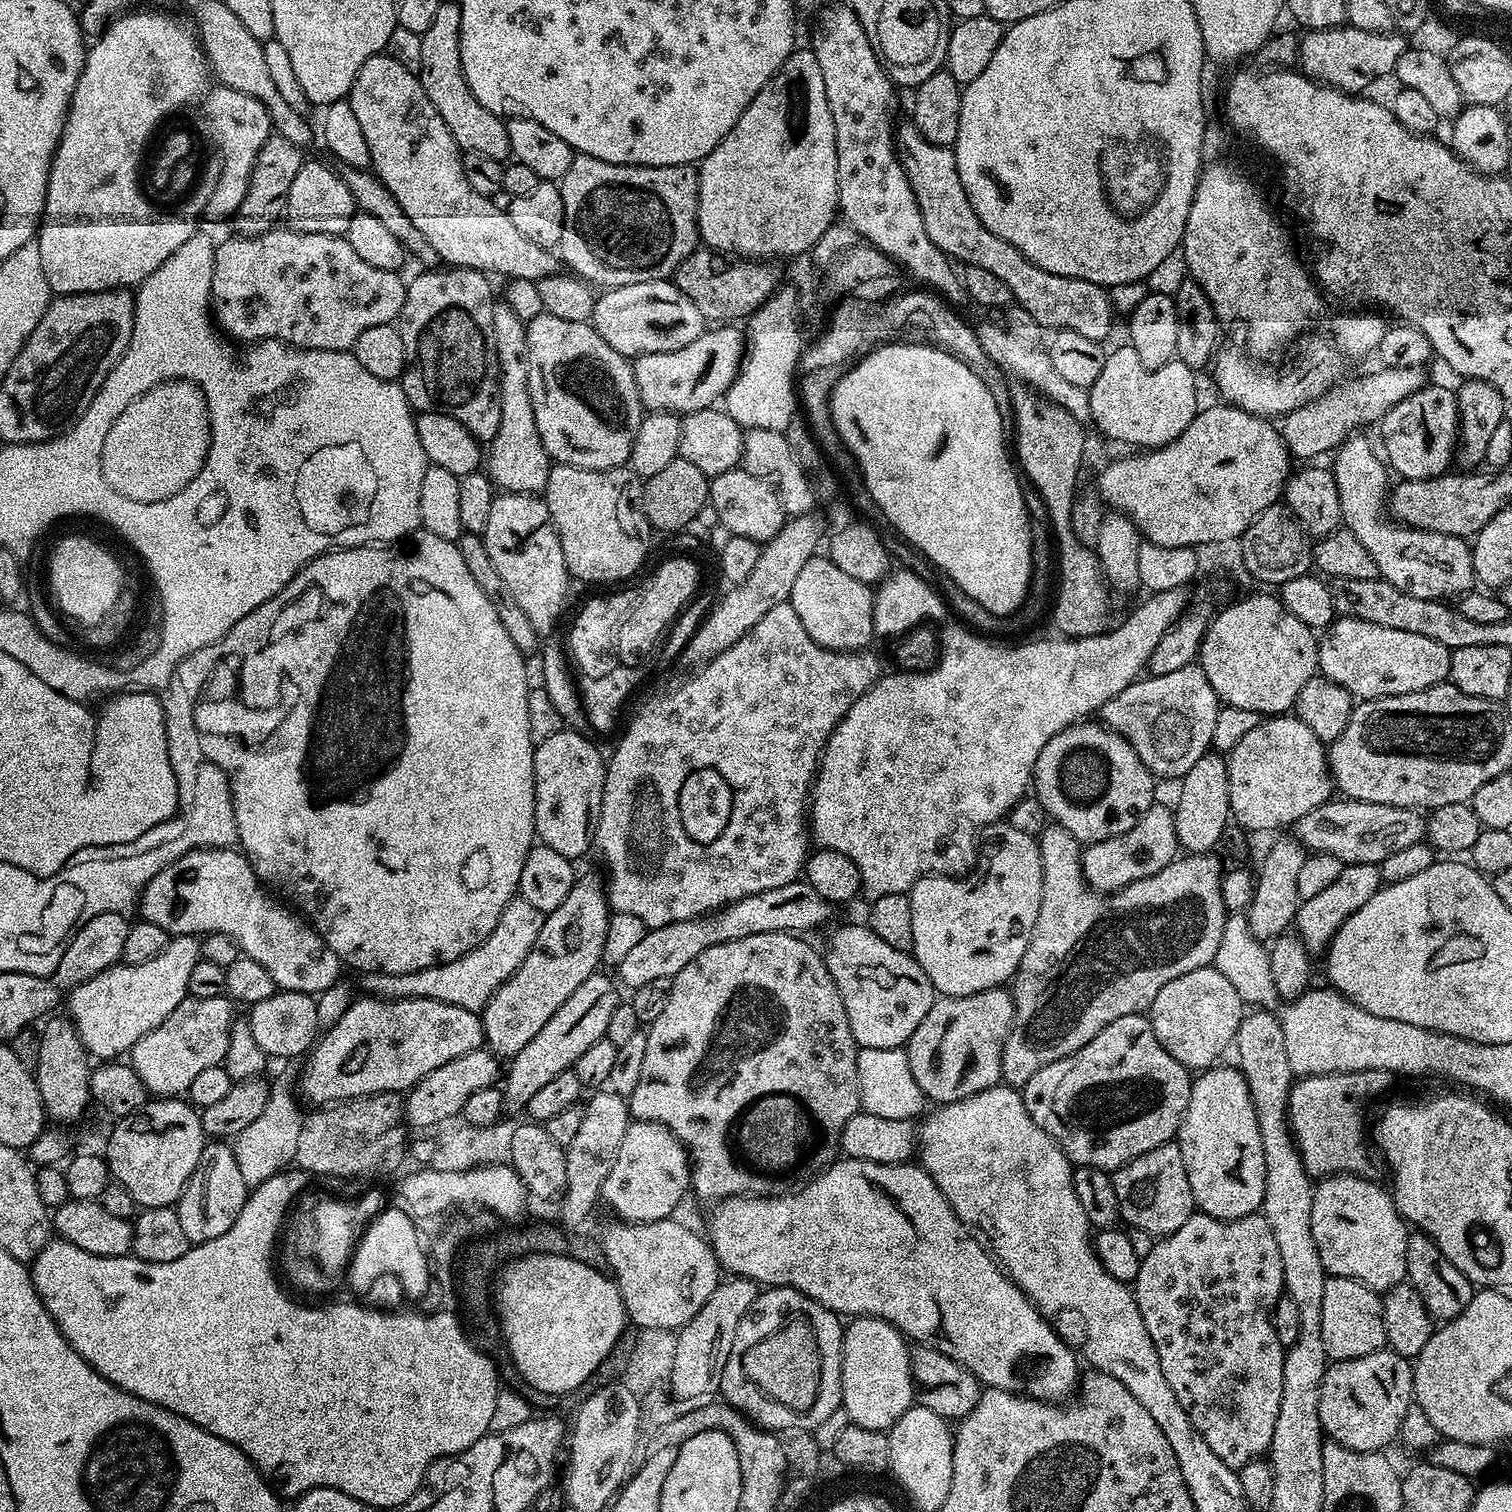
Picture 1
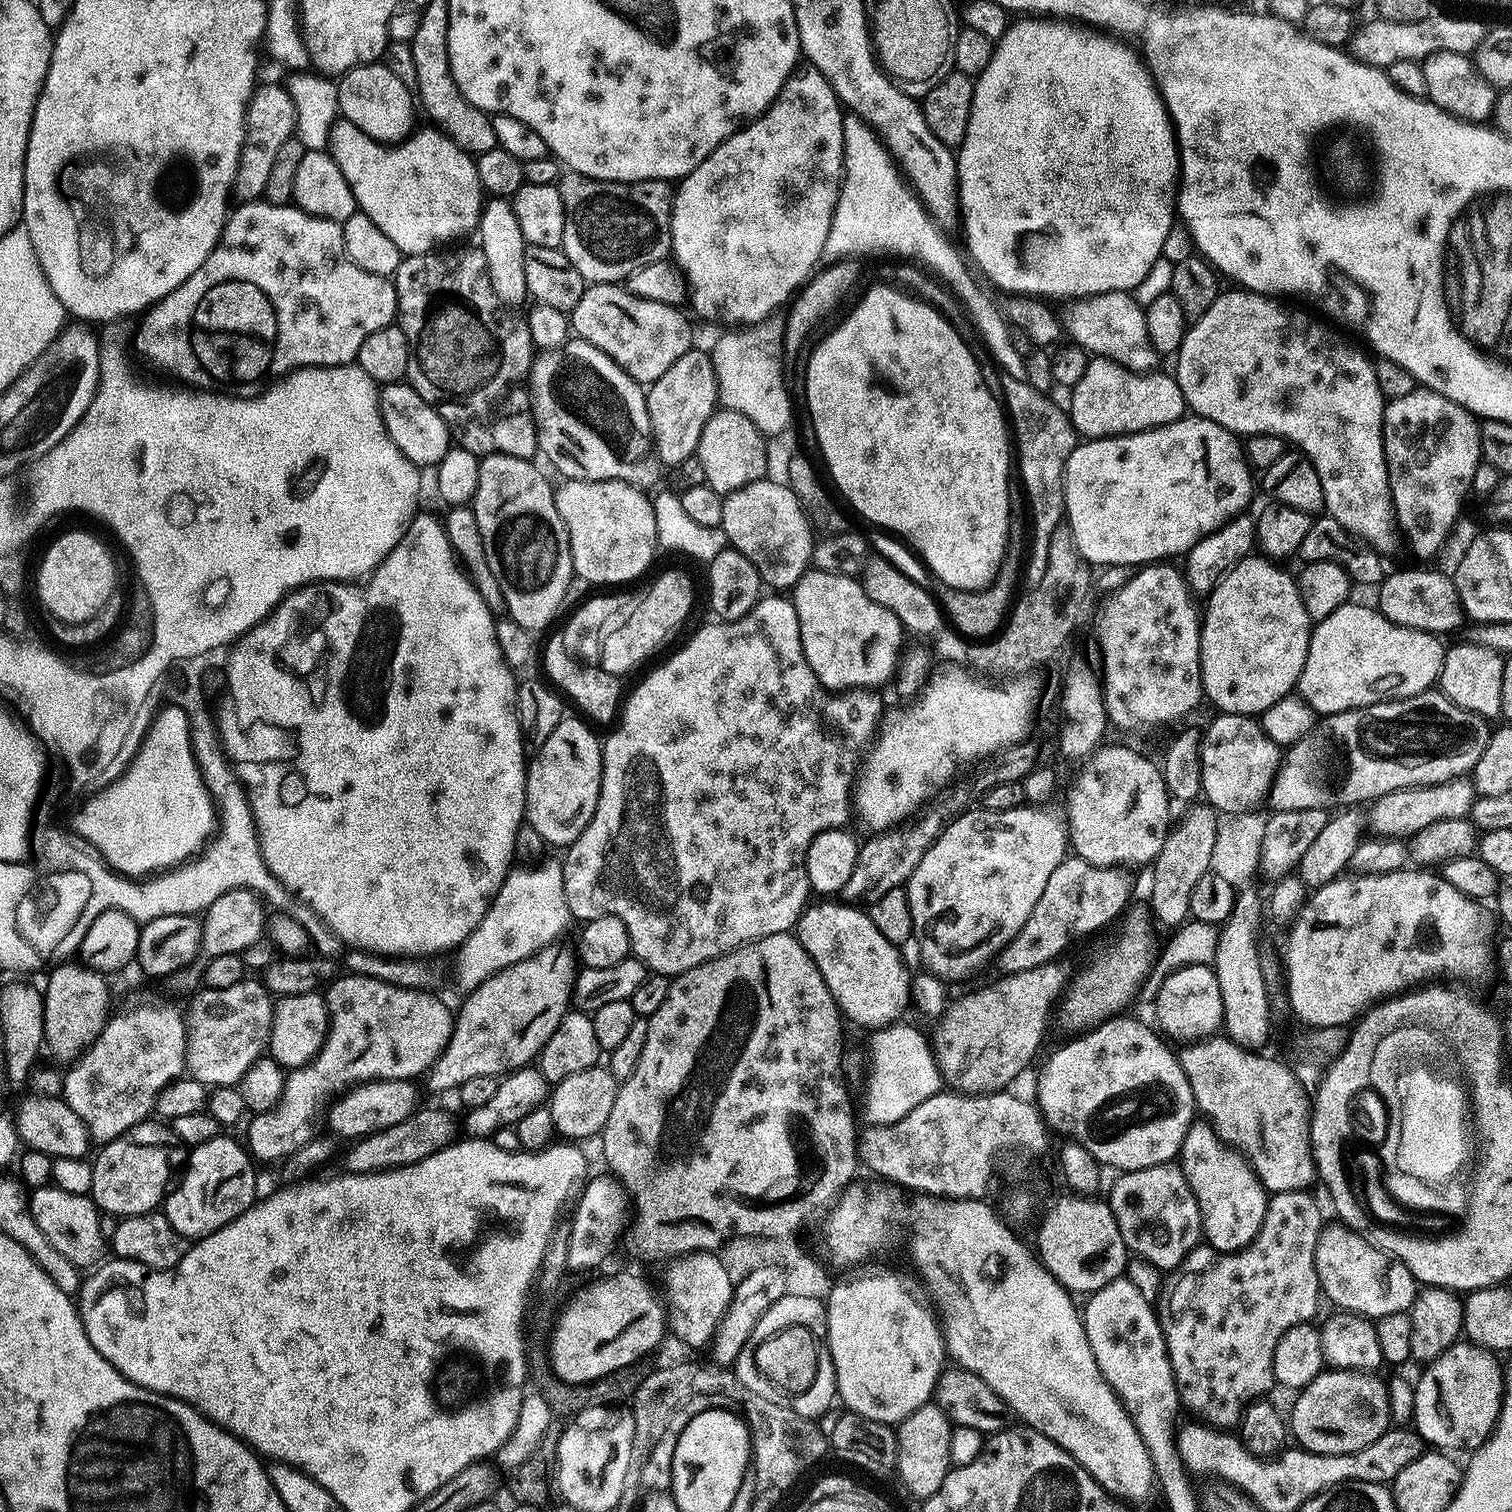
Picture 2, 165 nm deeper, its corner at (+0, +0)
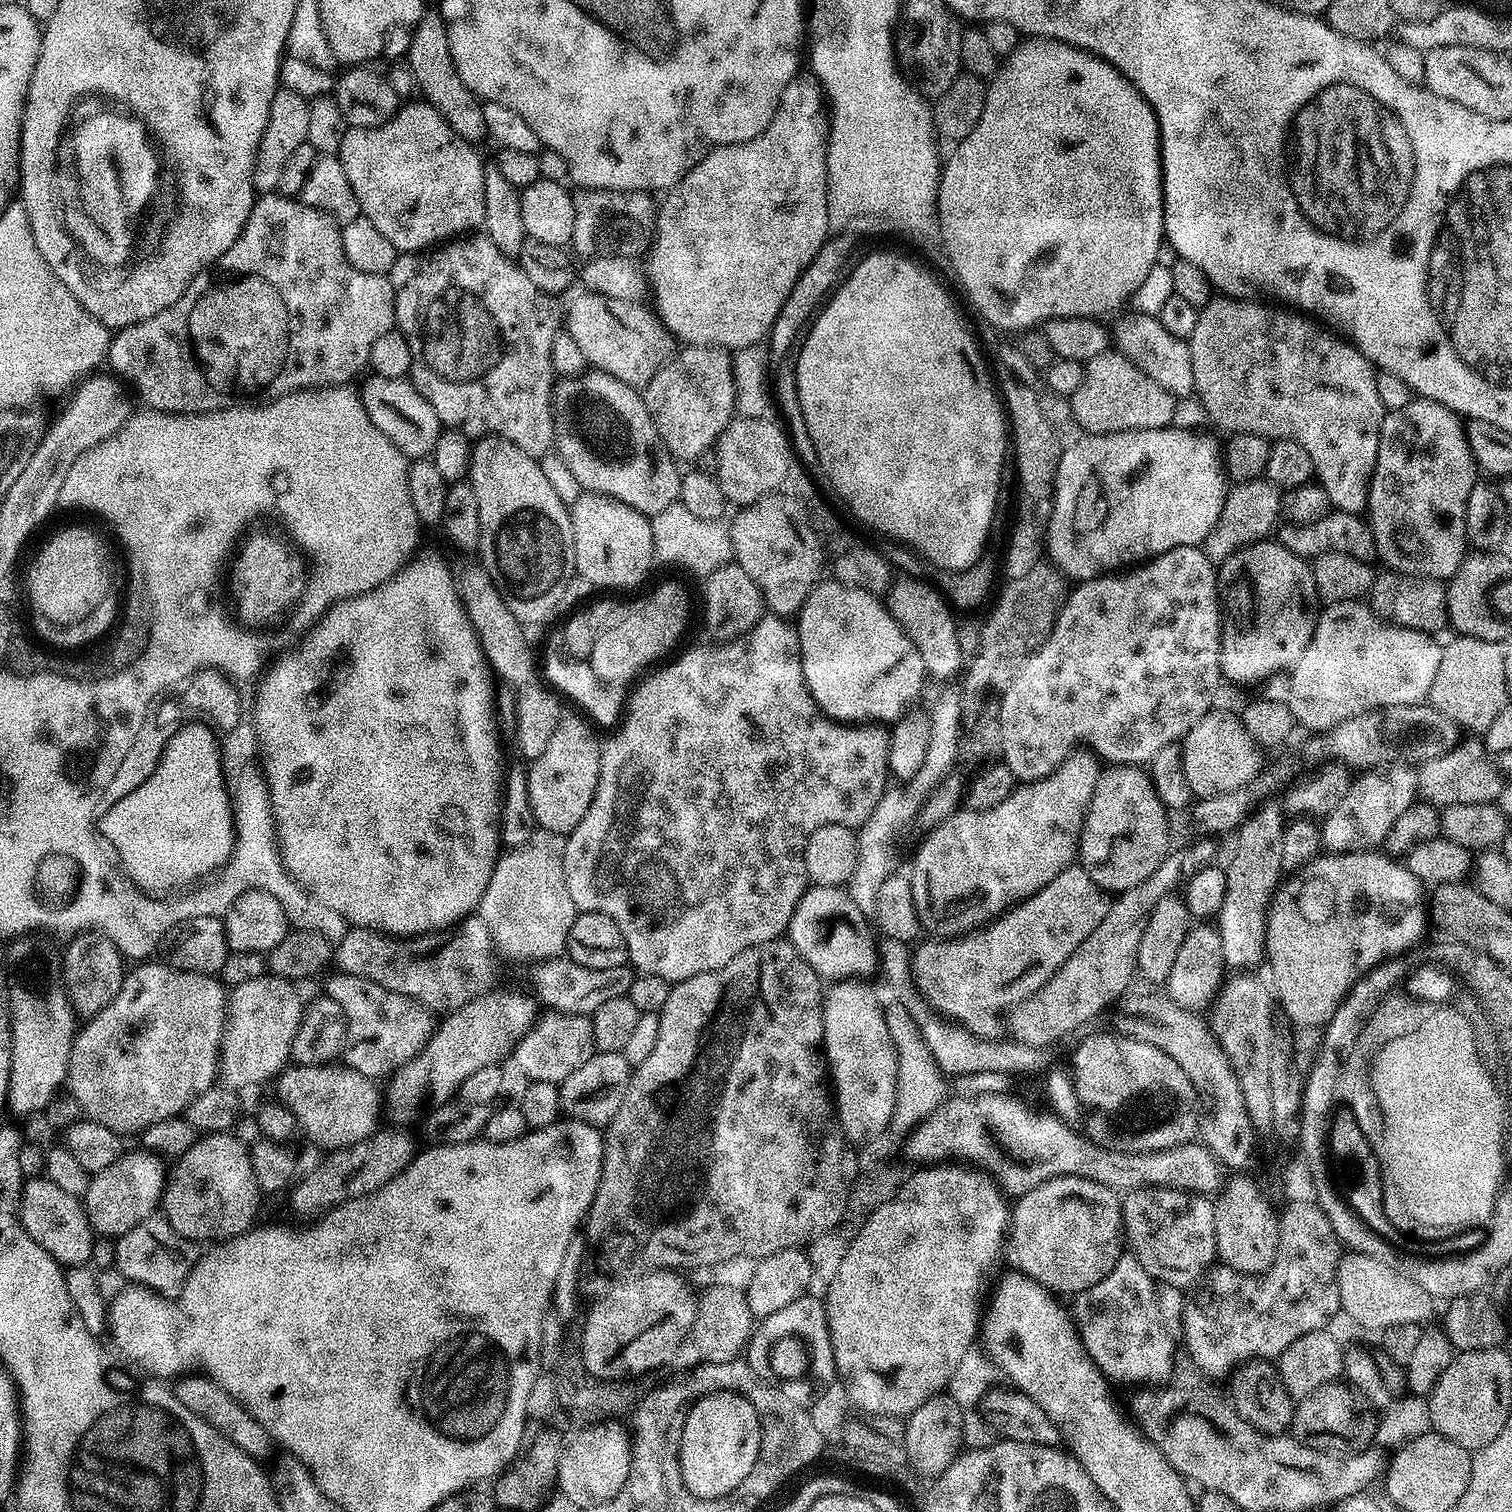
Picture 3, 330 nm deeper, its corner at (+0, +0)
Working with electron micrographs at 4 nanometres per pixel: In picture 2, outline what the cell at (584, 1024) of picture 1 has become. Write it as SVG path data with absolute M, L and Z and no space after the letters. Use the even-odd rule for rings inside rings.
M421 1107L408 1119L386 1130L375 1132L372 1136L359 1139L346 1156L345 1168L349 1173L388 1171L389 1168L400 1168L402 1165L417 1164L451 1144L457 1137L456 1120L452 1113L442 1108Z

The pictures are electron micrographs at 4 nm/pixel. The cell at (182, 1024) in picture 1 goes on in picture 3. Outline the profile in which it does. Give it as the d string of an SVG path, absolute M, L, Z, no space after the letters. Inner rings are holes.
M265 974L262 978L254 978L254 982L242 982L235 985L231 989L228 996L228 1006L226 1009L226 1027L224 1029L224 1042L221 1049L221 1060L218 1065L219 1075L222 1080L225 1080L232 1088L248 1088L251 1084L260 1084L263 1080L279 1077L280 1073L284 1071L286 1065L292 1060L292 1043L294 1042L294 1036L298 1034L298 1028L304 1017L304 1009L306 1007L305 1001L300 1001L300 996L296 993L297 985L291 980L284 979L282 977L274 976L271 974Z

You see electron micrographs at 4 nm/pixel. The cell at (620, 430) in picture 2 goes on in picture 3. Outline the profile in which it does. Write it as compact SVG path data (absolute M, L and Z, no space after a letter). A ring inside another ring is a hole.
M592 370L583 378L565 379L563 383L559 385L558 391L554 396L554 411L556 413L555 451L558 453L560 459L566 462L566 466L570 472L574 474L574 478L578 483L580 483L581 489L583 489L585 493L595 494L597 496L608 496L612 500L620 500L626 506L630 506L649 518L659 516L660 512L666 510L667 507L670 507L672 504L679 501L680 477L682 472L681 469L676 469L676 467L678 467L678 461L676 457L669 454L668 448L662 442L662 438L658 434L658 430L654 426L654 422L646 410L643 395L641 395L637 389L631 388L631 386L626 382L618 382L618 378L614 378L610 374Z

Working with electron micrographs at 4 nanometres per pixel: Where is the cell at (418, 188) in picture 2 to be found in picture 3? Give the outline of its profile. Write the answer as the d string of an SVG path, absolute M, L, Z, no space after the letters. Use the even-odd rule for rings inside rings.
M416 102L405 103L386 122L373 128L348 128L338 153L342 170L346 170L346 178L358 198L362 215L374 222L385 238L390 238L400 254L423 252L441 242L463 237L479 229L486 214L485 161L480 160L473 145L458 138L458 134L446 126L438 110L423 102L412 103Z

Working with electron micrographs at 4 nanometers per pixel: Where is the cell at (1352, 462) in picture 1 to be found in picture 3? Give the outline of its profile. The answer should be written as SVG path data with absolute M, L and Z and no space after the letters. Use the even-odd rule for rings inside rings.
M1220 294L1213 298L1205 308L1201 308L1198 326L1194 326L1194 334L1188 340L1190 362L1194 366L1194 392L1197 397L1200 395L1200 400L1204 403L1209 418L1218 427L1225 428L1225 433L1228 434L1253 432L1262 437L1296 440L1310 454L1310 462L1314 462L1315 479L1326 490L1326 494L1330 494L1333 509L1342 512L1363 513L1368 503L1368 483L1372 481L1372 474L1376 470L1378 438L1385 413L1382 402L1378 398L1377 369L1372 361L1367 360L1357 350L1355 344L1333 334L1327 327L1321 326L1315 319L1309 318L1307 315L1297 314L1292 310L1279 312L1276 308L1267 308L1266 305L1255 304L1252 300L1232 299L1236 298L1228 294Z

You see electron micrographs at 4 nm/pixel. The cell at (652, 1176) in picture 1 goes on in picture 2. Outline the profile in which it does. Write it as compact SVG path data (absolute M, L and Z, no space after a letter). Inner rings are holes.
M612 1174L596 1176L588 1185L583 1185L584 1193L576 1204L576 1213L570 1217L569 1269L596 1268L616 1248L620 1236L625 1235L626 1221L630 1216L630 1196L624 1184Z

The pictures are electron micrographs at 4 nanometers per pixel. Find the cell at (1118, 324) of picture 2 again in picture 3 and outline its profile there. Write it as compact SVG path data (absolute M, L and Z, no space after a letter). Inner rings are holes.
M1129 314L1125 320L1114 324L1114 344L1125 358L1132 360L1142 374L1150 374L1158 386L1162 386L1171 396L1183 398L1192 396L1195 389L1194 366L1190 362L1190 350L1187 340L1174 338L1166 326L1155 316Z

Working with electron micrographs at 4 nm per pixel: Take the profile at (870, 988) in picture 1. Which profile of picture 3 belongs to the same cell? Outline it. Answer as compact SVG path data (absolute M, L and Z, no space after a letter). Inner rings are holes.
M812 886L804 893L803 898L798 902L794 914L788 923L786 933L787 939L791 940L792 945L798 950L798 954L821 978L827 978L835 982L845 978L858 978L862 972L868 972L877 967L878 946L873 940L872 934L868 930L870 920L865 912L858 910L854 902L848 897L847 891L843 887L831 888L830 886Z

